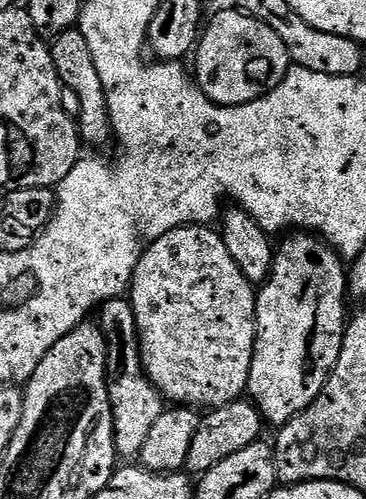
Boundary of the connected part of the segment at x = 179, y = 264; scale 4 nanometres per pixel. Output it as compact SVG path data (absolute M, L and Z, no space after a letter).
M179 226L166 232L166 236L151 239L147 243L146 249L141 253L138 264L132 273L130 301L140 337L140 362L144 365L144 375L154 383L165 400L189 408L201 408L200 406L215 408L245 397L256 343L256 296L257 291L254 289L254 284L250 280L246 280L246 276L242 276L242 268L238 268L238 264L234 264L223 238L215 229L212 230L208 226Z

